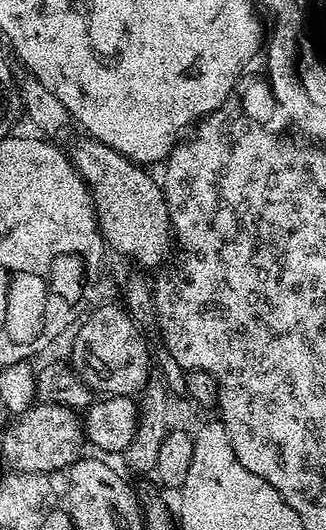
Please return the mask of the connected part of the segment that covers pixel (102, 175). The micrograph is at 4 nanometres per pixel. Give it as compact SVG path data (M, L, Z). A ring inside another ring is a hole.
M80 137L70 150L70 158L92 194L100 232L106 237L109 248L115 254L117 251L133 259L140 267L159 268L159 263L174 251L172 222L164 200L163 186L157 180L155 183L144 172L147 170L143 166L133 163L97 139Z

